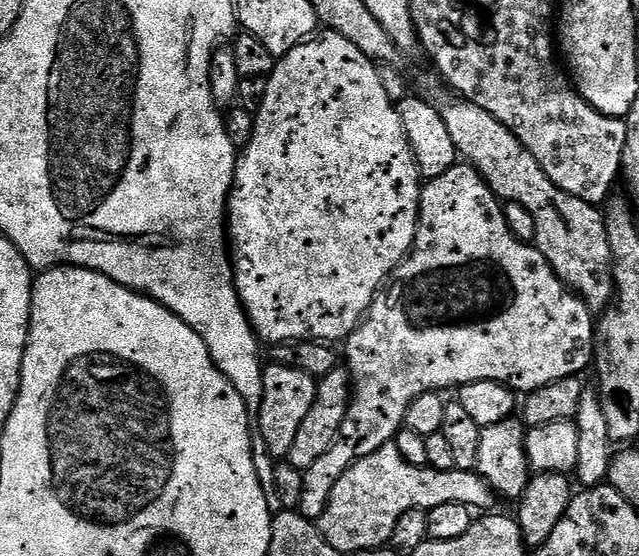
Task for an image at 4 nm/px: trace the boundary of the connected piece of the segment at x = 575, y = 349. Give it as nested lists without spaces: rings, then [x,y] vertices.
[[[469,163],[453,165],[444,175],[431,177],[422,185],[422,197],[418,201],[418,226],[414,235],[414,246],[407,253],[394,272],[390,274],[384,288],[374,296],[374,302],[366,312],[361,325],[346,338],[344,342],[344,365],[352,386],[350,406],[346,412],[344,423],[338,432],[338,440],[312,467],[308,467],[302,474],[304,479],[304,495],[300,495],[297,512],[312,522],[317,522],[320,515],[324,515],[324,507],[328,507],[328,499],[332,495],[332,487],[336,487],[340,475],[352,467],[362,457],[372,455],[372,451],[380,451],[380,447],[391,444],[398,435],[398,430],[403,428],[406,412],[412,402],[421,393],[436,393],[439,391],[453,390],[468,383],[477,381],[495,381],[507,385],[510,389],[525,395],[544,387],[548,383],[556,383],[560,379],[576,377],[591,368],[594,359],[594,338],[596,336],[595,314],[582,302],[582,298],[571,293],[566,284],[559,279],[553,267],[546,262],[544,255],[533,244],[519,241],[506,226],[506,214],[500,204],[498,196],[484,183],[484,179]]]

